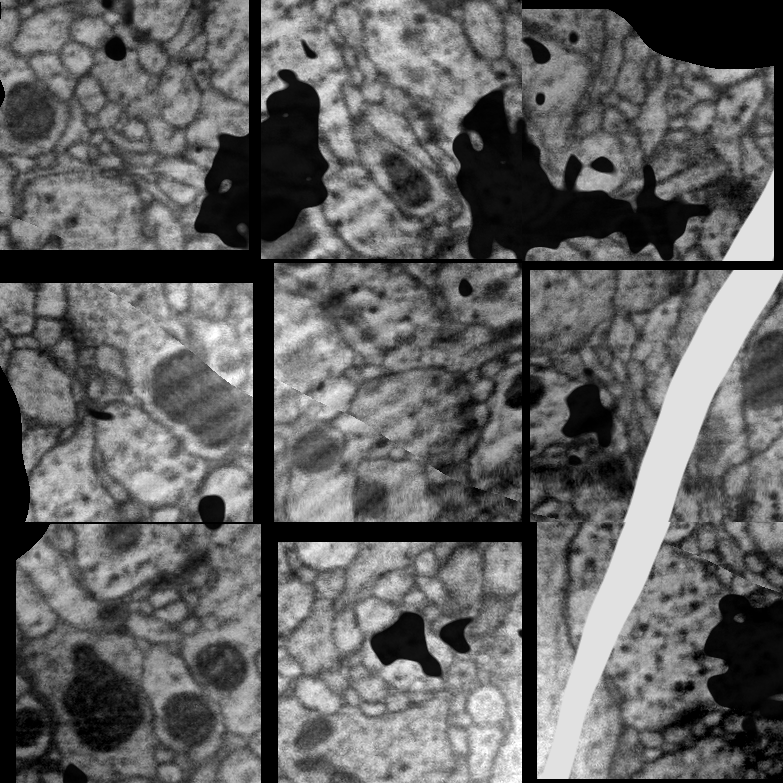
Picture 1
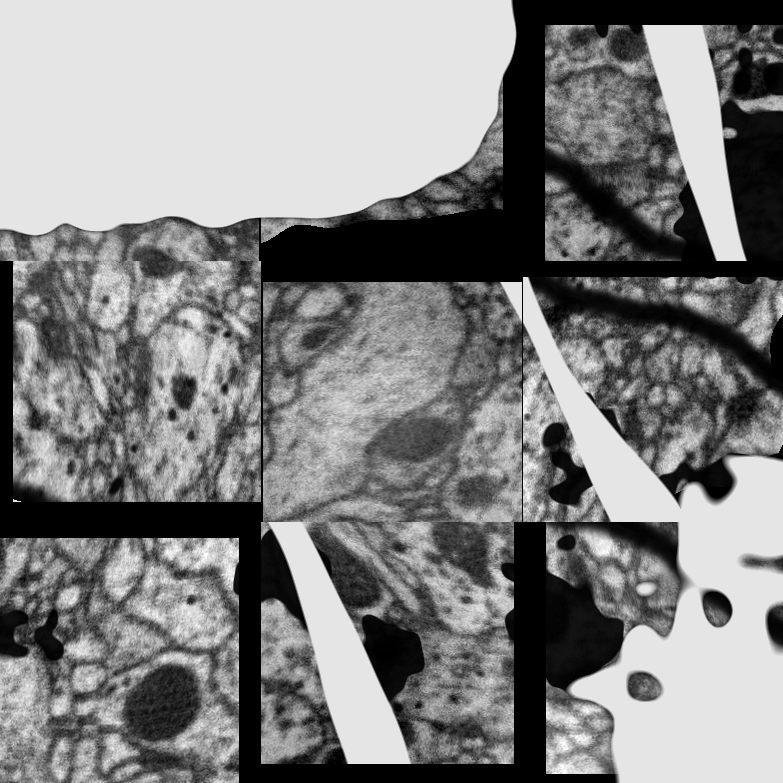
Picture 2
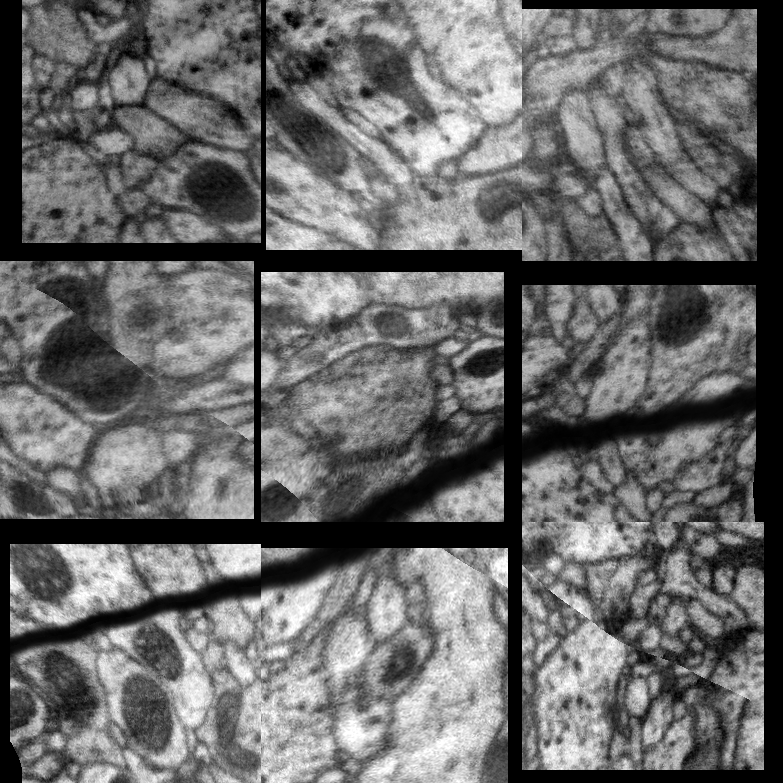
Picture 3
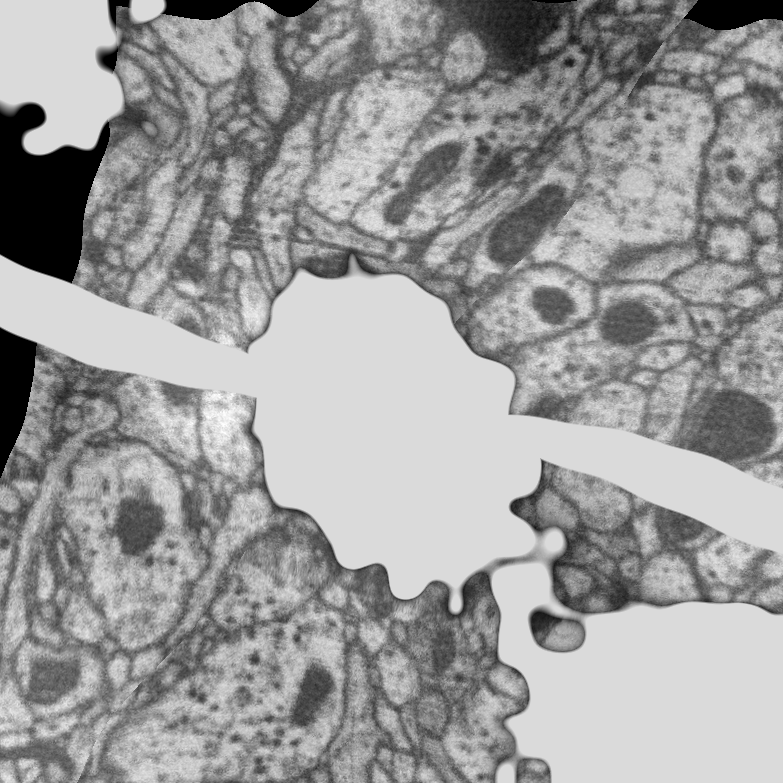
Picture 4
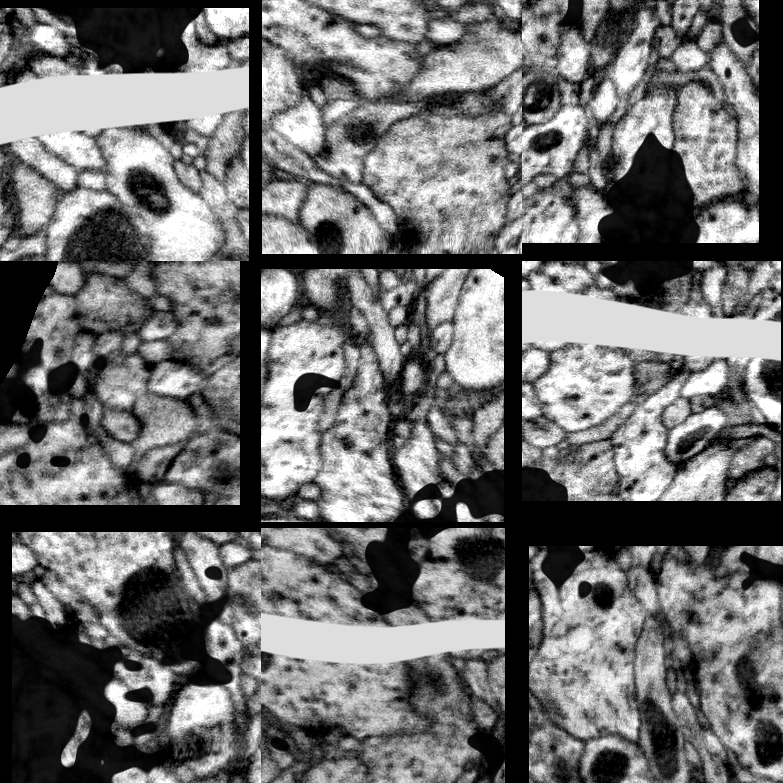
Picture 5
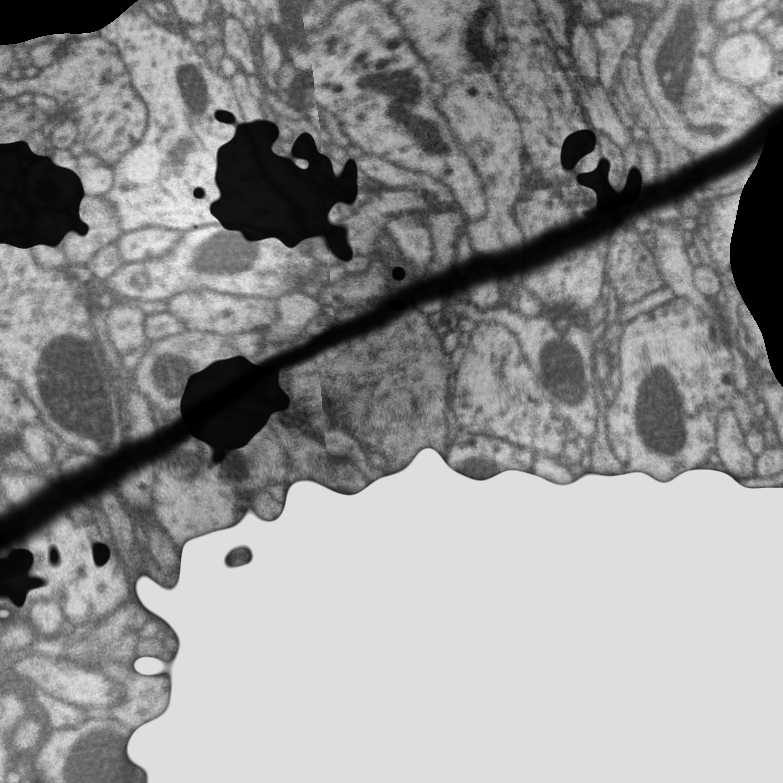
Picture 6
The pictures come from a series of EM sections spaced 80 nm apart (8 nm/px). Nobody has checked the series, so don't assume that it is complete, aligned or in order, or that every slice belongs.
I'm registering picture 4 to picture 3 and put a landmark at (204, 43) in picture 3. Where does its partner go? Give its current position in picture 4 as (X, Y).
(634, 181)

